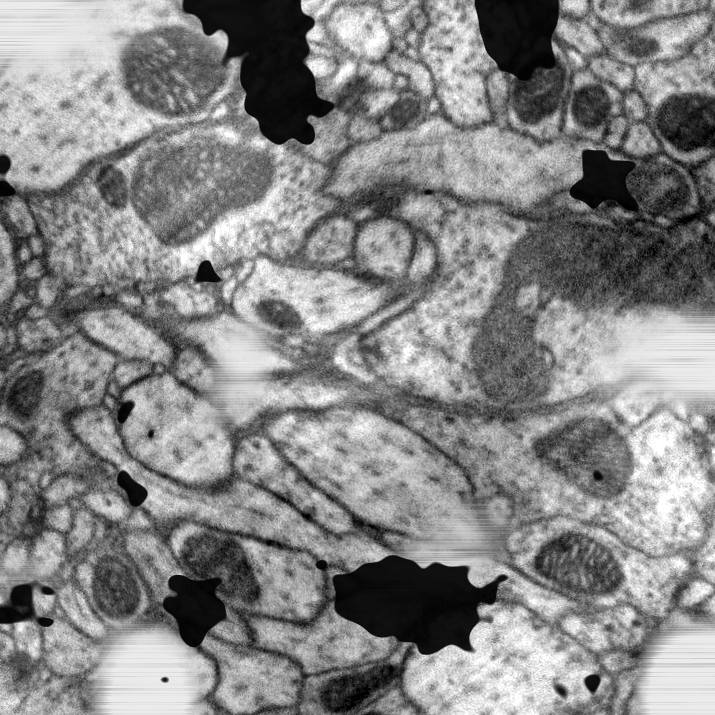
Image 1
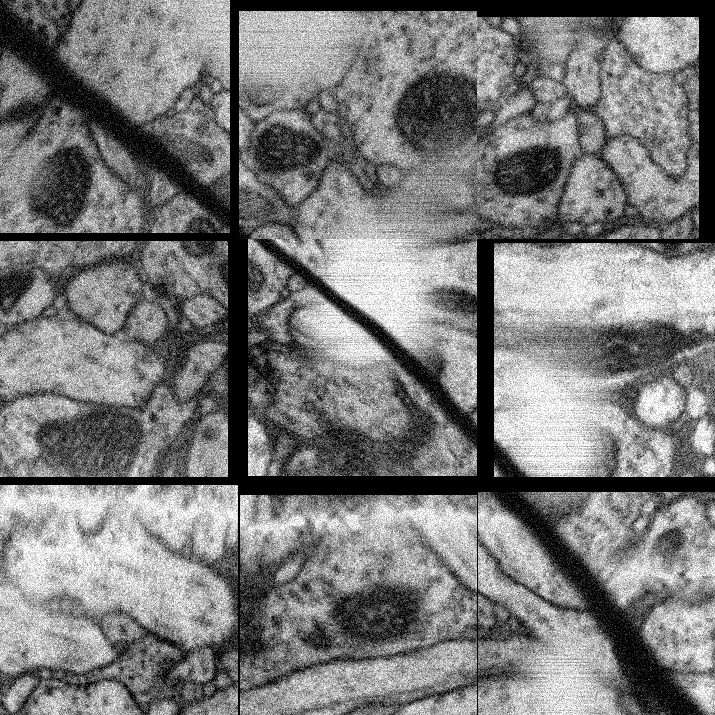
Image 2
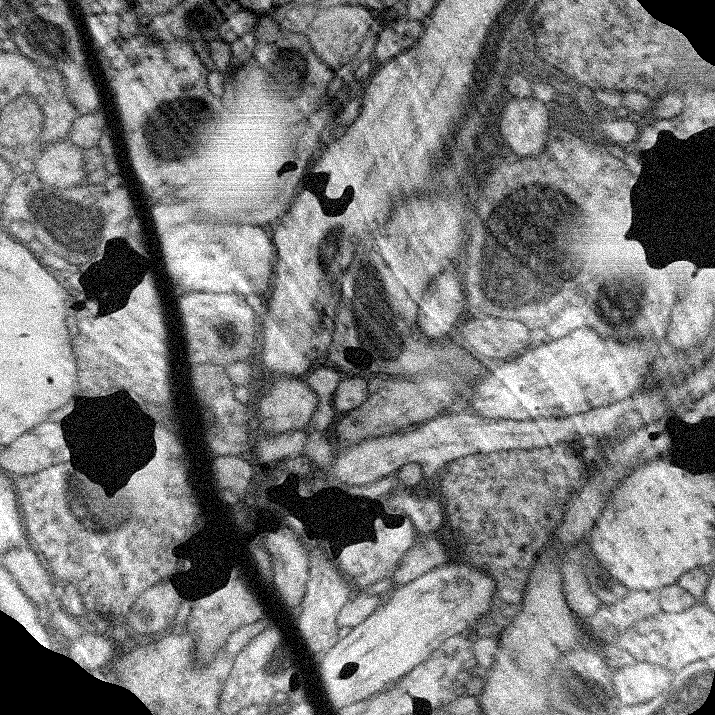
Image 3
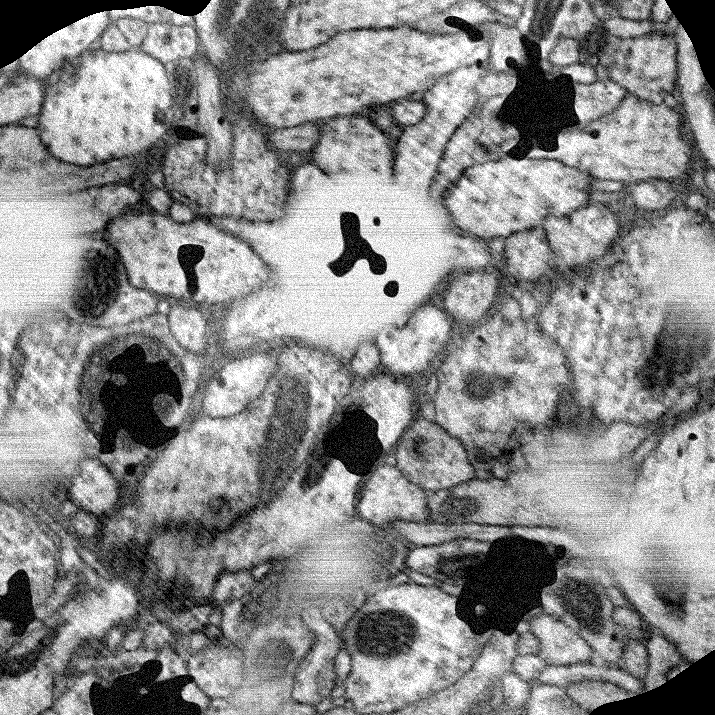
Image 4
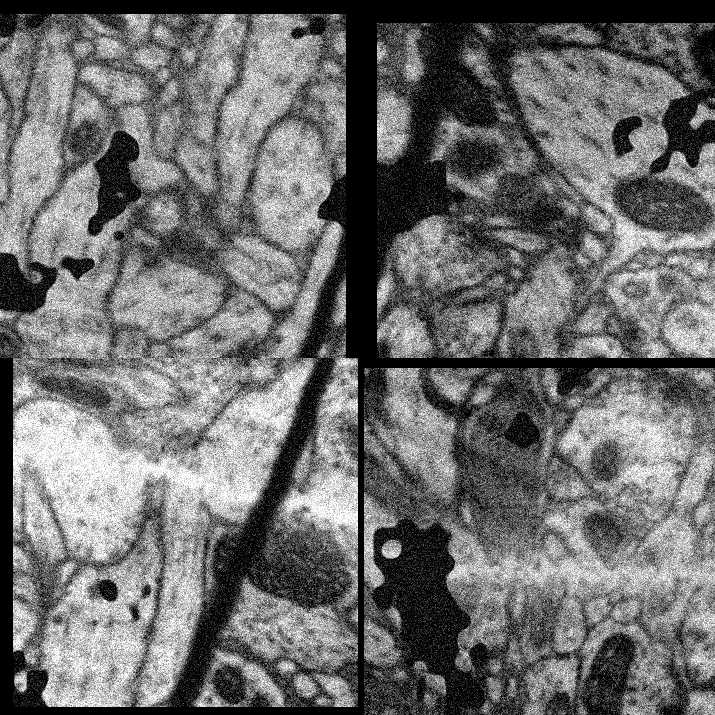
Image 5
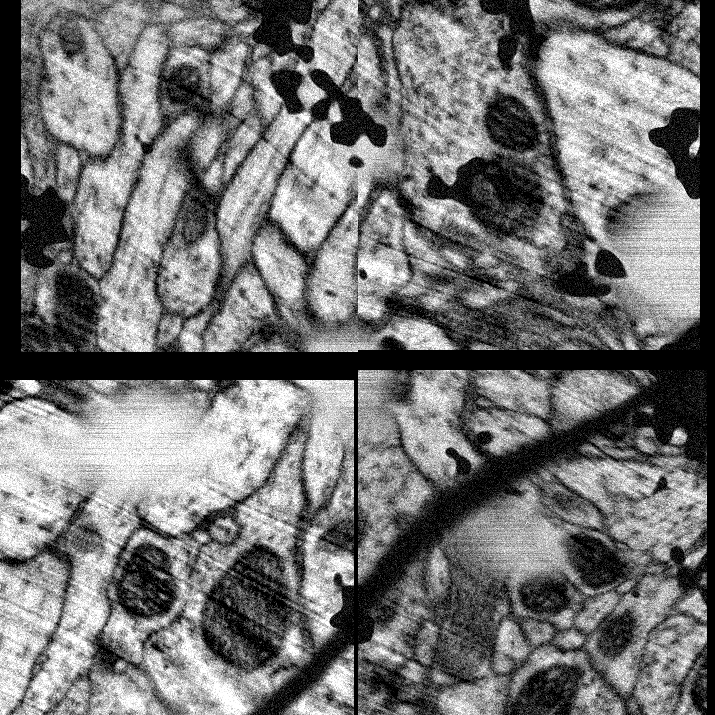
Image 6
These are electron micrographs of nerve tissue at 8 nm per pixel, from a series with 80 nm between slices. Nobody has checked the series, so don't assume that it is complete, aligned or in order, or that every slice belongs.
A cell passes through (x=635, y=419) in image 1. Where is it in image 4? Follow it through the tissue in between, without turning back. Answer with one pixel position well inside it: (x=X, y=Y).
(x=94, y=487)

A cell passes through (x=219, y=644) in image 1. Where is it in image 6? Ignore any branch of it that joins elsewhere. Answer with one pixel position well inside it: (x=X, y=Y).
(x=101, y=196)

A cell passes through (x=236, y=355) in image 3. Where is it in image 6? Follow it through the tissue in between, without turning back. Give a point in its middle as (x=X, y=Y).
(x=508, y=384)

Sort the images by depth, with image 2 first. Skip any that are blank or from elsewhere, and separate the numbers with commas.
2, 3, 4, 5, 6, 1

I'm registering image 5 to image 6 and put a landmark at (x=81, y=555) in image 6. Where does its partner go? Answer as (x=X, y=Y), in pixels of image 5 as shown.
(x=169, y=558)

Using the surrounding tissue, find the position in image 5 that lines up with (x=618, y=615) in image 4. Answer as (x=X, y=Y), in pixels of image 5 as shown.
(x=696, y=267)

